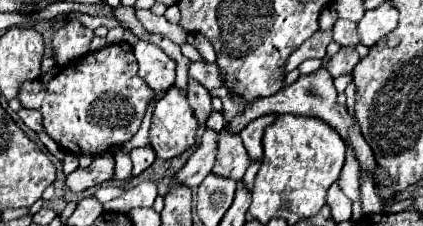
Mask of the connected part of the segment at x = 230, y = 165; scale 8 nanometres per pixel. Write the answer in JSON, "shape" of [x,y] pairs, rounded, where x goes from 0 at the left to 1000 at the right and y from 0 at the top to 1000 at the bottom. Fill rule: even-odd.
{"shape":[[[539,575],[520,584],[515,681],[511,681],[501,770],[525,779],[525,788],[548,788],[563,805],[577,779],[586,735],[591,735],[591,708],[586,708],[586,681],[567,628],[567,602],[544,593]]]}

